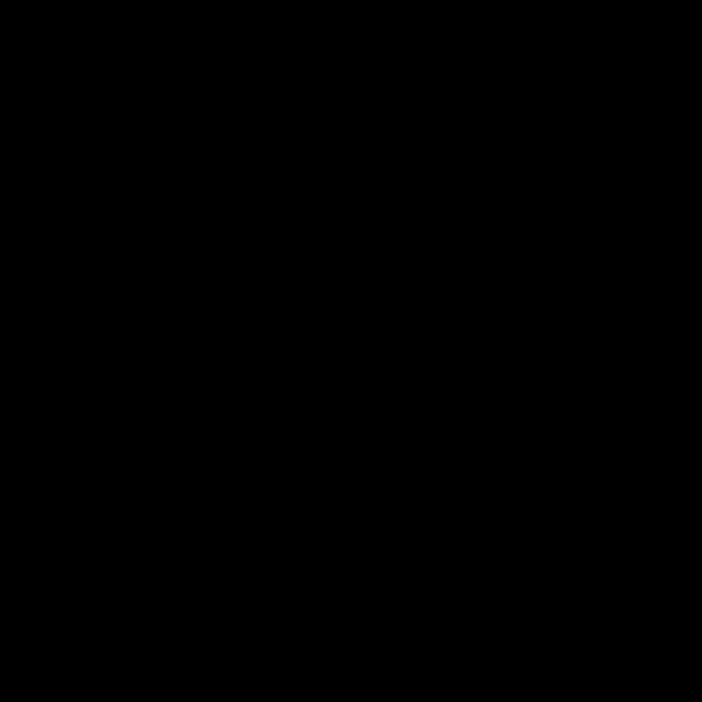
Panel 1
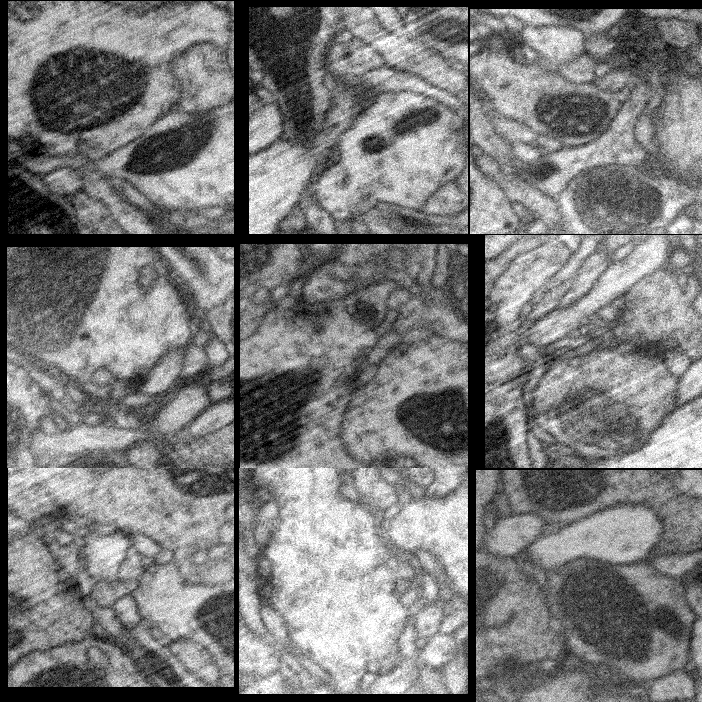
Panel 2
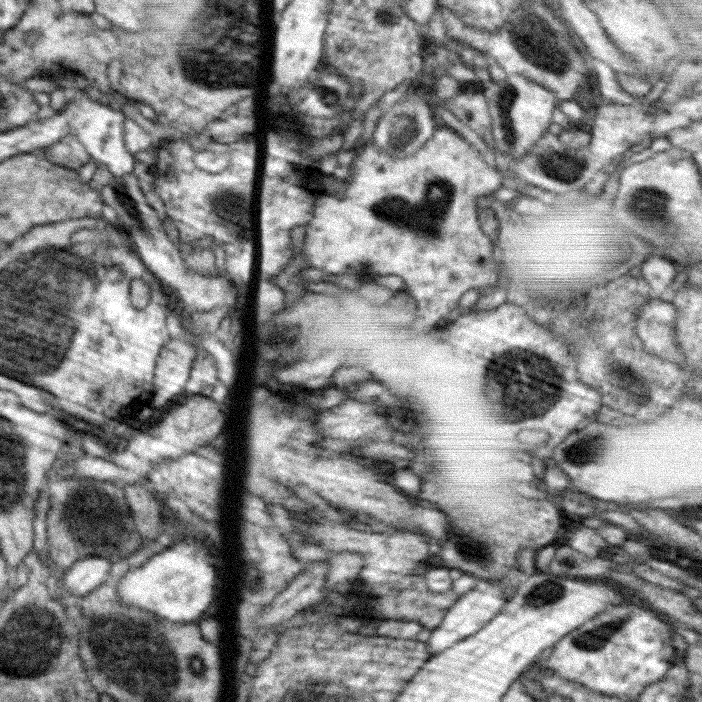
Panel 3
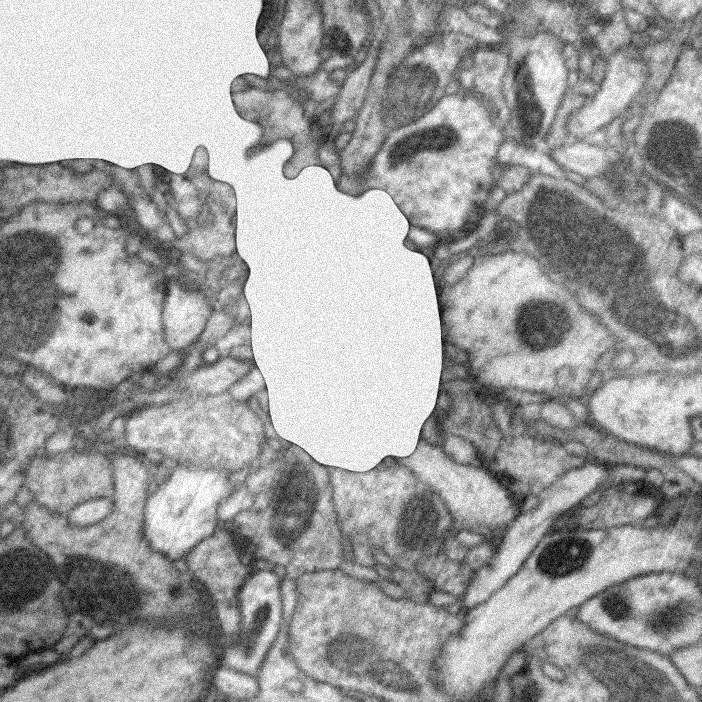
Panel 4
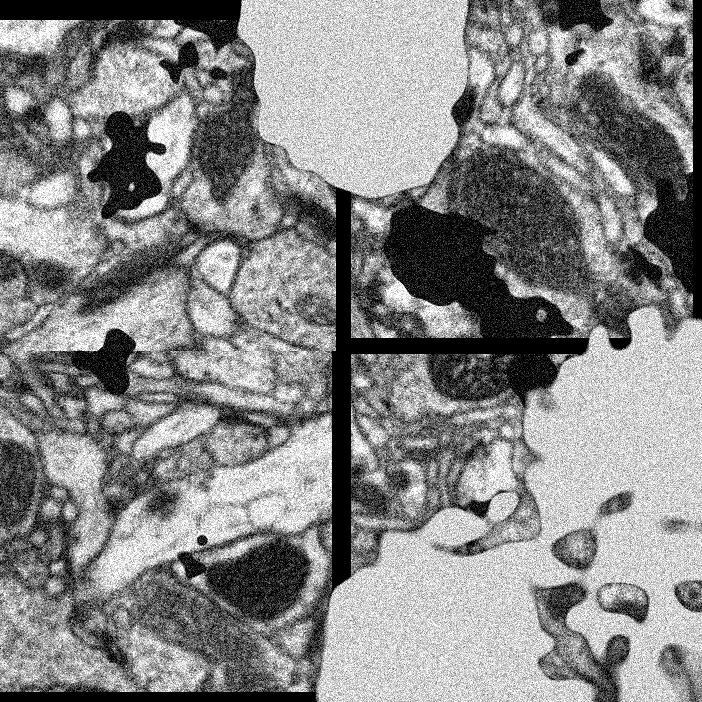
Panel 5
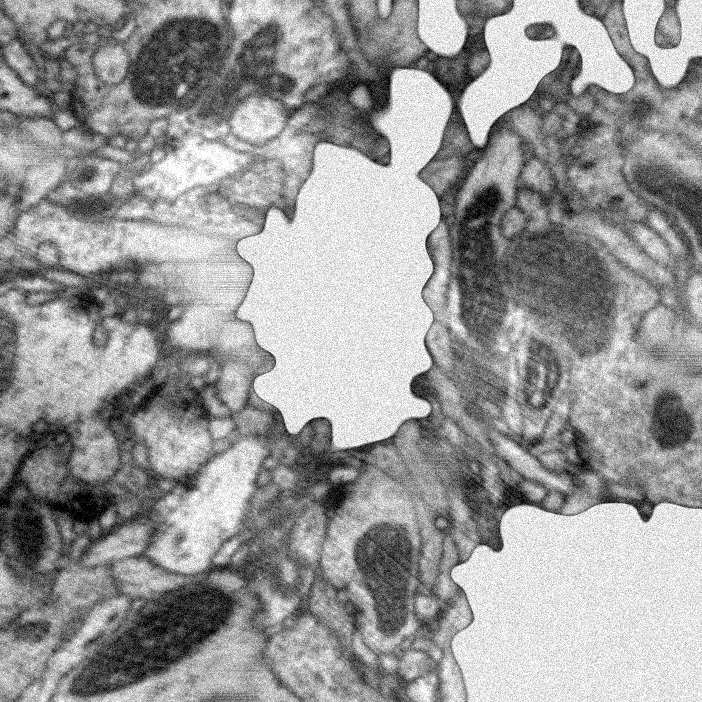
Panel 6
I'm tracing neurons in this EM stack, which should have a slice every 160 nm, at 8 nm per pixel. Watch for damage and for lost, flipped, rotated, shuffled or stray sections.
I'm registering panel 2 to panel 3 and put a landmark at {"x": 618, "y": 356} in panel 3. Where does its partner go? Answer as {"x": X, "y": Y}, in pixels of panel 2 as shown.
{"x": 186, "y": 61}

